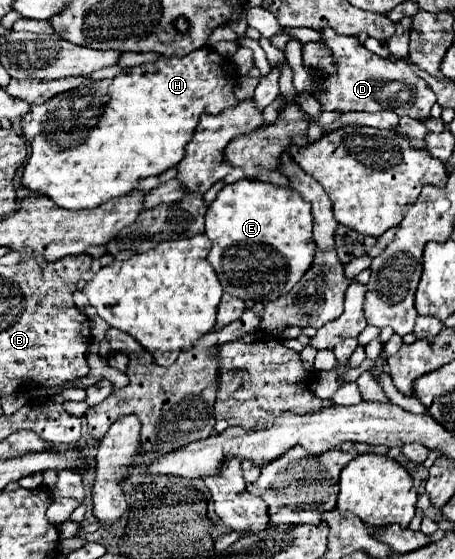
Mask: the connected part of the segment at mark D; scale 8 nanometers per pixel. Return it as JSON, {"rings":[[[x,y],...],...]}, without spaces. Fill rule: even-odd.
{"rings":[[[332,29],[322,31],[322,41],[332,49],[338,71],[326,79],[324,95],[320,99],[322,111],[384,111],[390,109],[398,115],[410,115],[412,119],[426,119],[432,105],[436,103],[436,93],[428,89],[426,81],[418,81],[414,65],[408,59],[388,61],[370,53],[356,37],[344,37]]]}

